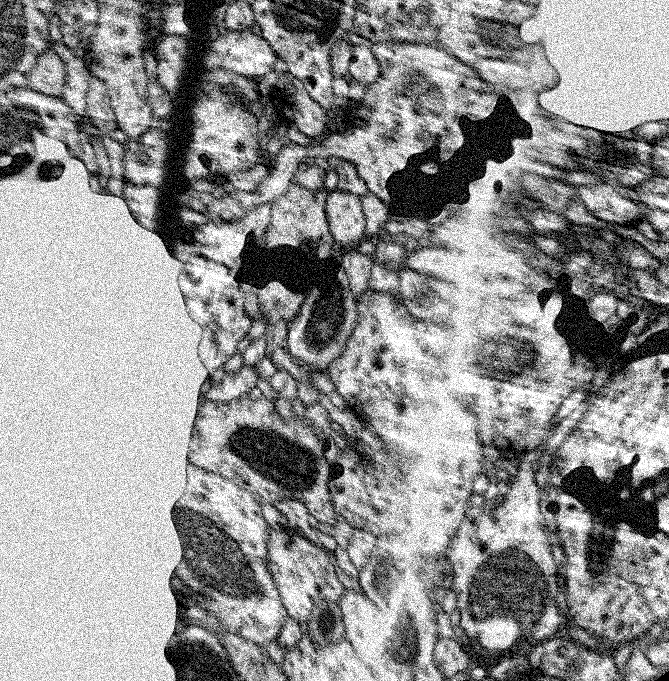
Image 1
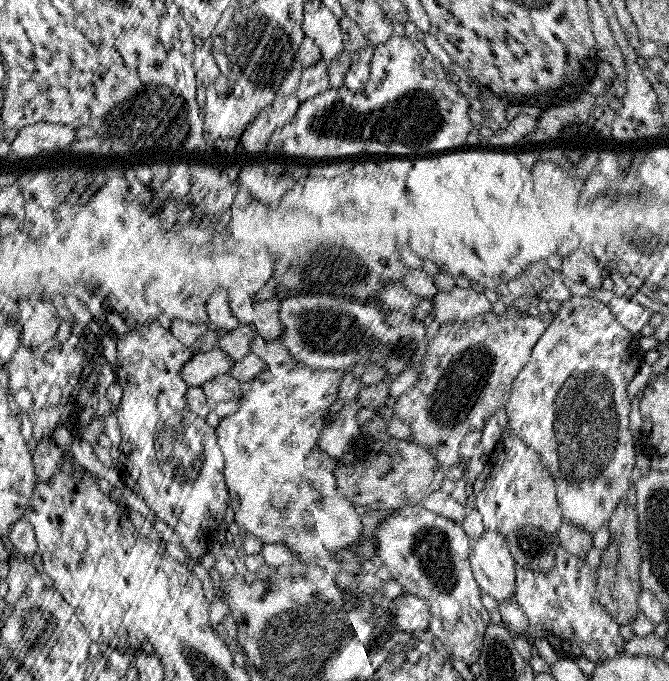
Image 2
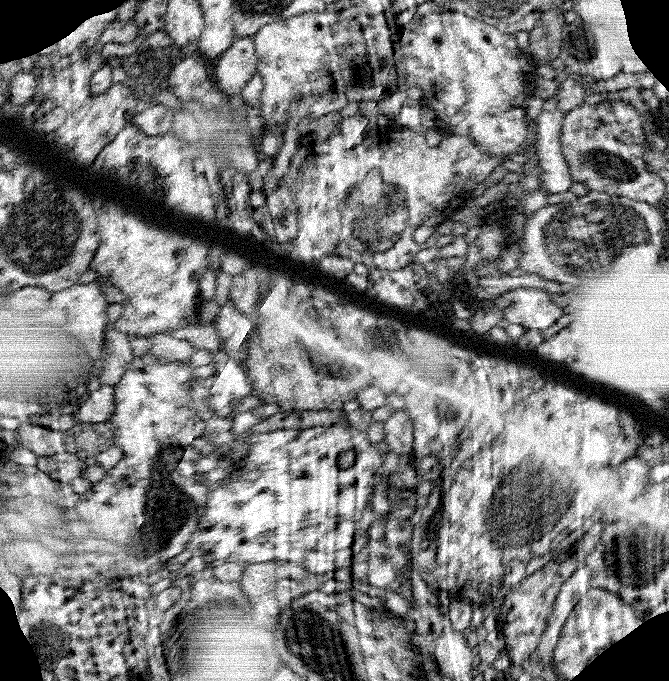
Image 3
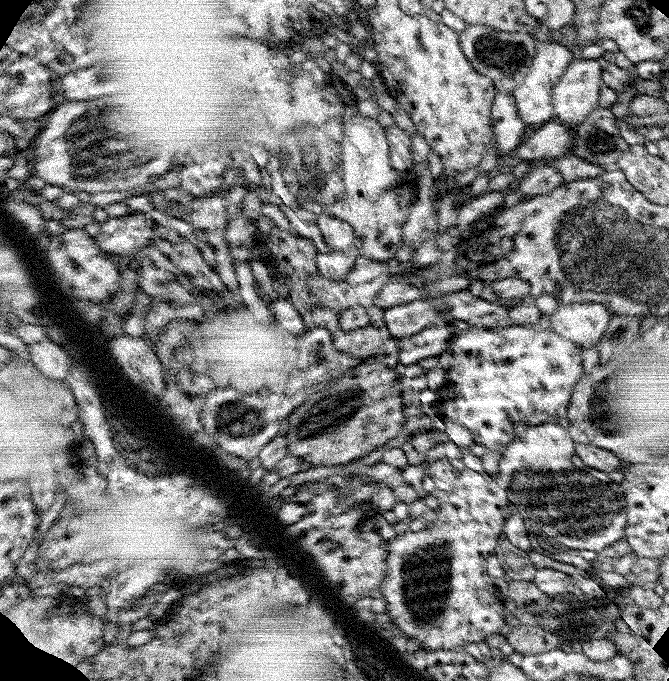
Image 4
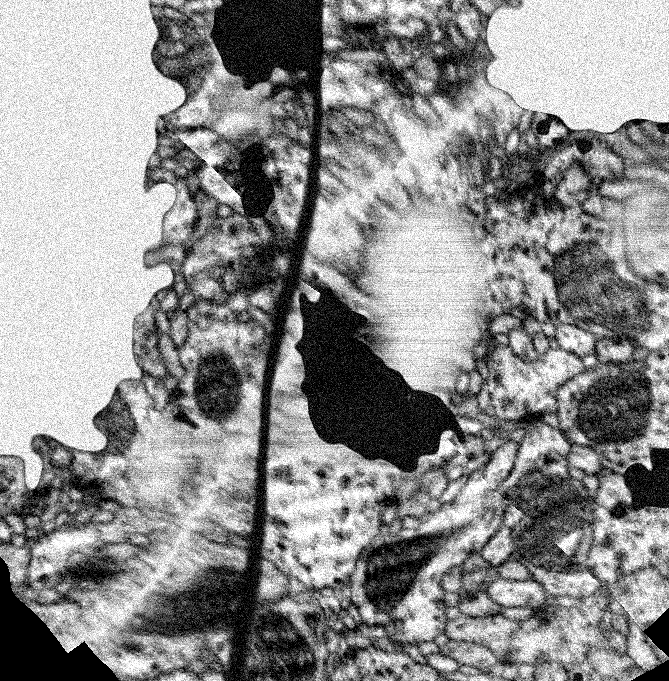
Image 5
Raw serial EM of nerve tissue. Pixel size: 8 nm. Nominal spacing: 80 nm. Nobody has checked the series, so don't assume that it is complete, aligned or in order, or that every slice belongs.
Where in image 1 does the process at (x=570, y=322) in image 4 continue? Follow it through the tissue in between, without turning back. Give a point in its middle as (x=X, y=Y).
(x=363, y=68)

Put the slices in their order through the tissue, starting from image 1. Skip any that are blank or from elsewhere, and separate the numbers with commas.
1, 2, 5, 3, 4

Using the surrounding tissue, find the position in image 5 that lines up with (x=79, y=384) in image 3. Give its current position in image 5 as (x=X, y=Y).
(x=522, y=535)

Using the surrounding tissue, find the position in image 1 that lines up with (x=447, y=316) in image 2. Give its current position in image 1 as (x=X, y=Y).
(x=240, y=390)

